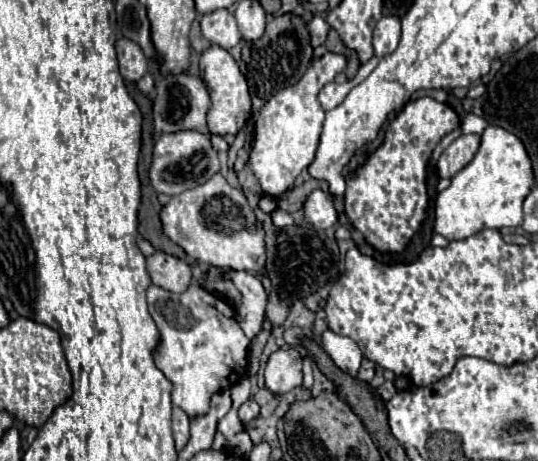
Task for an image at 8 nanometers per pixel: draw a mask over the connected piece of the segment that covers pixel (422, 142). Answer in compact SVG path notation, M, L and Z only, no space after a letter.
M418 98L410 100L402 106L402 110L396 114L396 118L390 122L384 142L370 154L370 158L354 172L352 178L346 180L346 192L344 192L344 212L350 220L350 224L362 232L366 242L378 250L378 252L394 252L402 254L406 252L412 236L420 230L422 222L426 220L428 210L428 190L426 190L426 166L430 160L432 150L436 144L452 130L460 126L458 114L442 102L436 102L434 98Z

